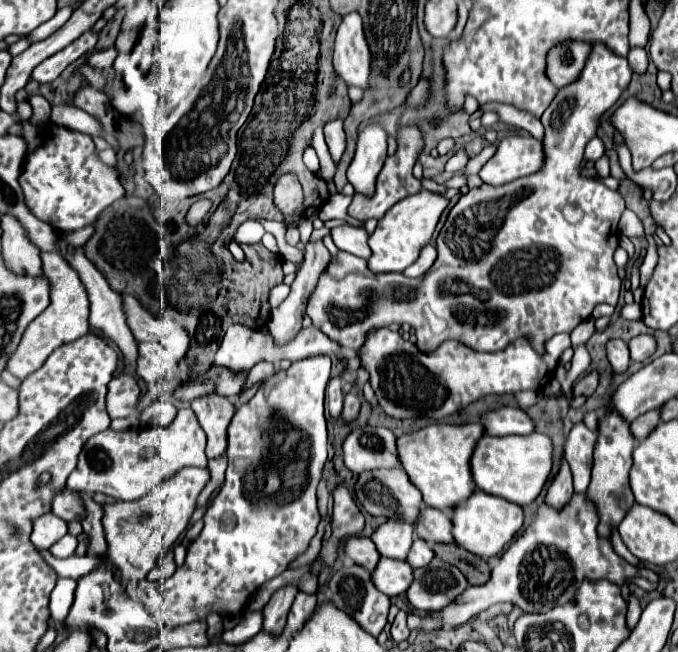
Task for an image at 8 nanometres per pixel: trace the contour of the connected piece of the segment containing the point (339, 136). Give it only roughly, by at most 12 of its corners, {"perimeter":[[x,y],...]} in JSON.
{"perimeter":[[343,121],[323,127],[331,159],[339,163],[345,151]]}

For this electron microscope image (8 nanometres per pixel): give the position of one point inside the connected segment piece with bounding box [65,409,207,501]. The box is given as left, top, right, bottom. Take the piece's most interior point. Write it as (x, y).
(126, 465)

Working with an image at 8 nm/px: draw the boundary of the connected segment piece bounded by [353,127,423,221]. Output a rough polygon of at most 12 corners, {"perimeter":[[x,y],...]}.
{"perimeter":[[399,129],[371,199],[353,217],[381,219],[395,203],[423,189],[411,169],[423,147],[419,129]]}

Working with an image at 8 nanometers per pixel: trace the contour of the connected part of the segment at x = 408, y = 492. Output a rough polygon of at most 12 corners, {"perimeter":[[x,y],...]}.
{"perimeter":[[401,467],[361,473],[357,499],[375,517],[415,525],[421,491]]}

